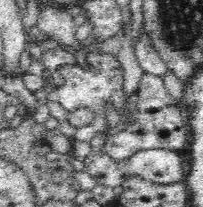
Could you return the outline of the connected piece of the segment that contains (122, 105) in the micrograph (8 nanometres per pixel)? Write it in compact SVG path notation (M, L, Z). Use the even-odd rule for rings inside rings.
M92 46L86 54L86 67L77 63L65 65L59 70L63 77L63 84L48 95L48 100L60 103L62 109L70 113L80 109L94 112L94 119L88 125L78 127L72 138L74 142L89 143L98 133L107 130L106 111L108 109L116 111L120 118L124 117L128 126L135 124L139 112L137 107L128 107L131 93L124 90L124 68L122 68L120 58L112 52L100 50L98 46Z

